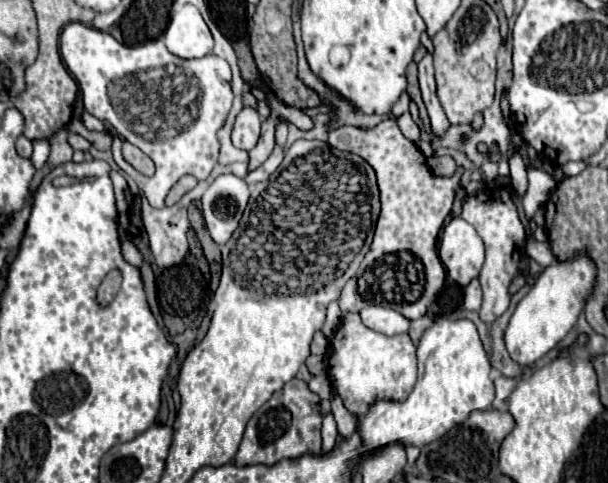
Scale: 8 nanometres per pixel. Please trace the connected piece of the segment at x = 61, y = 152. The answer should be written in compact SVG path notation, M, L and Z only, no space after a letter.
M67 124L65 128L61 128L59 132L55 132L55 134L49 138L49 146L51 146L49 160L45 162L45 166L43 166L39 172L35 172L35 176L33 176L31 184L29 184L29 192L33 192L33 188L37 188L37 186L41 184L41 180L45 178L45 174L47 174L49 170L53 170L55 166L65 164L65 162L71 160L71 156L73 156L73 148L69 146L67 136L69 136L69 124Z

